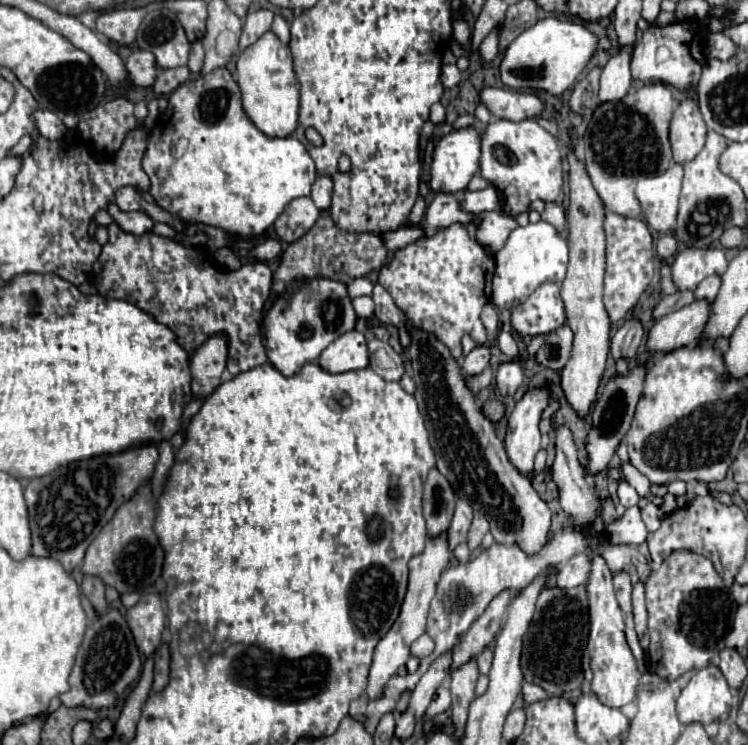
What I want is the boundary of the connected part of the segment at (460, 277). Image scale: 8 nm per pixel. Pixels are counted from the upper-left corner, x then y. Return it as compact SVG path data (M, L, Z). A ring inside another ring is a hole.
M452 224L432 238L420 238L406 248L394 250L392 262L378 274L378 284L382 284L404 310L408 326L436 334L438 340L450 348L452 356L460 358L460 338L464 332L478 344L484 344L488 338L480 310L492 294L492 270L494 258L468 236L464 224Z

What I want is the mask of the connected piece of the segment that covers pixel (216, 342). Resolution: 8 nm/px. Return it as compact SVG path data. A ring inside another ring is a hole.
M218 332L210 336L192 356L192 392L194 396L210 396L220 386L220 376L228 360L228 336Z

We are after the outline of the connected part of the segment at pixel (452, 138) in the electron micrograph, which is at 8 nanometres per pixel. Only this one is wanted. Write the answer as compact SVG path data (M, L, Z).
M474 126L448 132L446 136L440 138L440 142L434 148L430 166L430 190L446 194L458 194L466 190L470 178L478 172L478 160L480 160L480 134Z

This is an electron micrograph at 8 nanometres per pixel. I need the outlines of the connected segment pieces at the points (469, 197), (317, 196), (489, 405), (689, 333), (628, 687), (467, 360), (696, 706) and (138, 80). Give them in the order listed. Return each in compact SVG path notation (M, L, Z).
M494 186L480 190L480 192L466 190L462 194L460 204L462 204L464 212L472 212L472 214L482 214L488 210L500 210L500 192Z
M318 176L314 186L312 186L312 194L310 198L314 200L314 204L324 210L330 208L330 198L332 198L332 178L330 176Z
M490 400L490 402L486 402L486 404L482 406L482 412L484 412L484 416L490 418L492 422L498 422L498 420L504 416L506 406L504 406L502 402L494 402L494 400Z
M694 300L690 306L662 316L648 332L648 352L668 354L682 346L692 348L696 344L696 338L704 330L708 316L710 304L706 300Z
M592 552L590 556L590 576L588 576L588 608L590 608L590 634L588 634L588 650L590 650L590 668L594 672L592 678L592 692L600 698L602 704L612 708L622 708L636 698L640 672L636 668L636 658L630 652L624 636L624 612L620 610L614 586L612 586L612 572L606 560Z
M476 346L468 356L462 358L462 372L464 376L478 376L486 368L490 360L490 348Z
M716 666L698 670L682 690L676 712L682 724L698 722L702 726L728 714L732 702L730 686Z
M136 50L126 58L126 72L128 72L128 80L134 86L150 86L158 74L156 62L154 62L154 54L146 52L146 50Z

